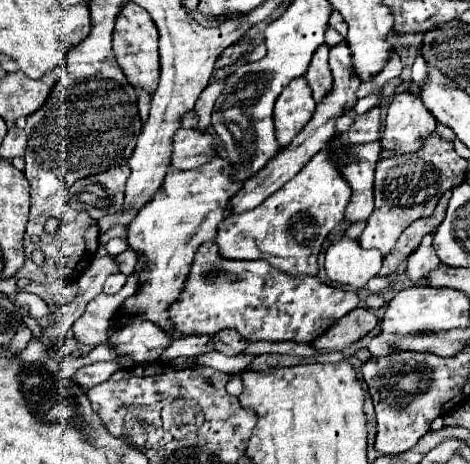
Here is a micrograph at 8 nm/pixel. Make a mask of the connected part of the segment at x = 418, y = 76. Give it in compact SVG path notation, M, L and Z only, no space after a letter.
M417 56L415 64L413 64L413 68L411 68L411 80L413 80L417 86L421 86L421 84L425 82L425 68L427 68L425 60L423 60L421 56Z

